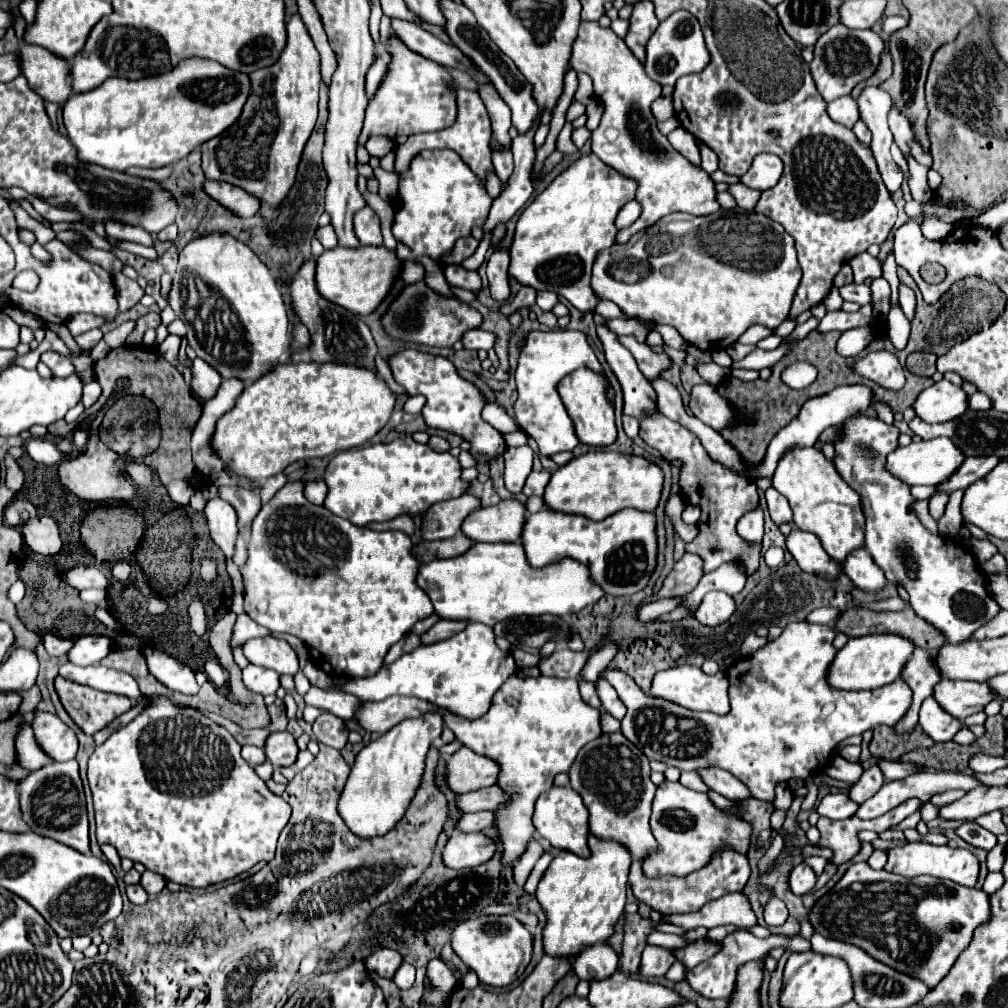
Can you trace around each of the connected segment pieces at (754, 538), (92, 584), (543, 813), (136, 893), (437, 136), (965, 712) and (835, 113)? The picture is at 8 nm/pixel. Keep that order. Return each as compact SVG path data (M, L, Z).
M754 510L752 514L746 514L738 522L738 534L744 538L748 544L760 544L764 536L764 518L762 510Z
M76 566L76 568L66 570L62 576L64 576L64 582L74 586L76 590L100 588L106 592L108 588L108 578L94 566Z
M552 786L548 792L540 794L540 798L536 800L532 822L536 826L536 832L544 840L548 840L552 844L552 848L572 852L580 858L590 858L590 850L588 850L588 836L590 836L590 832L588 832L588 810L582 804L580 794L576 794L572 788Z
M134 884L134 886L126 886L126 894L128 894L128 900L132 904L144 904L148 900L148 894L146 890L140 886L140 884Z
M458 88L456 90L456 98L458 98L458 118L450 128L438 130L438 132L426 132L426 134L414 134L406 140L406 144L396 148L396 160L398 160L398 174L404 174L412 162L412 158L416 158L422 150L442 150L442 148L450 148L456 154L460 154L460 158L470 166L470 170L480 178L482 184L486 184L486 176L490 172L494 172L492 166L492 152L490 152L490 116L486 112L486 106L482 102L482 98L476 94L476 90L468 90L468 88Z
M944 678L934 690L934 698L948 714L964 720L970 714L982 712L996 696L986 682L960 682Z
M844 96L844 98L836 98L828 104L828 114L834 122L846 126L846 128L852 128L856 124L856 120L860 118L858 116L858 104L856 100L852 100L850 96Z

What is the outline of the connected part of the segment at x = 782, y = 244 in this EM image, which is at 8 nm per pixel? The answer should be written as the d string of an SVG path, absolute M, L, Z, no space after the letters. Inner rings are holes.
M720 210L716 214L708 214L708 216L692 216L692 214L682 214L682 212L676 212L676 214L670 214L662 220L658 220L654 226L650 226L648 230L642 230L638 234L634 234L630 238L630 242L626 244L614 244L612 250L602 250L600 252L600 258L596 258L594 262L594 268L592 268L592 288L596 290L596 294L600 294L600 298L604 300L612 300L614 304L618 304L630 318L634 316L640 316L648 322L654 322L654 324L668 324L668 326L674 326L680 336L696 346L698 350L722 350L722 348L728 348L732 346L740 334L744 334L748 330L748 326L754 326L754 324L762 324L770 330L774 330L776 326L782 324L782 320L786 320L788 312L790 312L790 306L792 306L792 300L794 300L794 294L796 294L796 288L800 284L800 278L802 278L802 270L798 266L798 260L796 260L796 250L792 246L792 236L788 236L786 232L786 238L784 238L784 228L770 220L768 216L764 214L756 214L756 212L734 212L734 210Z

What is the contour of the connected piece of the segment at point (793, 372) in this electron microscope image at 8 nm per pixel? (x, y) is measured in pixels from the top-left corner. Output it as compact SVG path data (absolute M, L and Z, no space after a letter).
M794 362L780 374L782 382L794 390L808 388L816 380L816 368L810 362Z

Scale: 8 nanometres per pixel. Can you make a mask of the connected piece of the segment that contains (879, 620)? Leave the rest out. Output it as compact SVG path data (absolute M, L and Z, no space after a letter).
M848 608L842 612L842 616L836 620L836 630L854 638L854 636L866 636L866 634L900 634L908 640L912 640L916 646L928 648L928 650L938 650L940 646L946 644L946 638L938 628L922 620L920 616L914 614L912 608L904 608L902 612L872 612L866 608Z

